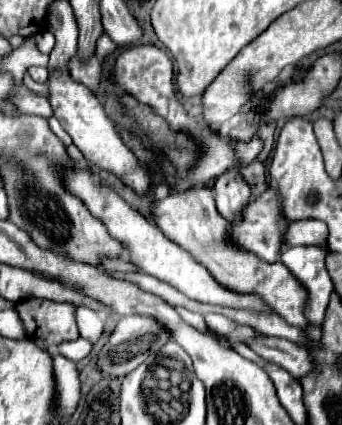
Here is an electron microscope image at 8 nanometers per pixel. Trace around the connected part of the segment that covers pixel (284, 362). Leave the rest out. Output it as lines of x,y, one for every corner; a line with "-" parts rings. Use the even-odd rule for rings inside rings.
260,337
256,341
248,343
250,349
254,349
260,357
264,357
270,363
280,365
296,379
306,377
306,373
316,371
316,363
308,349
298,347
296,343
280,337

